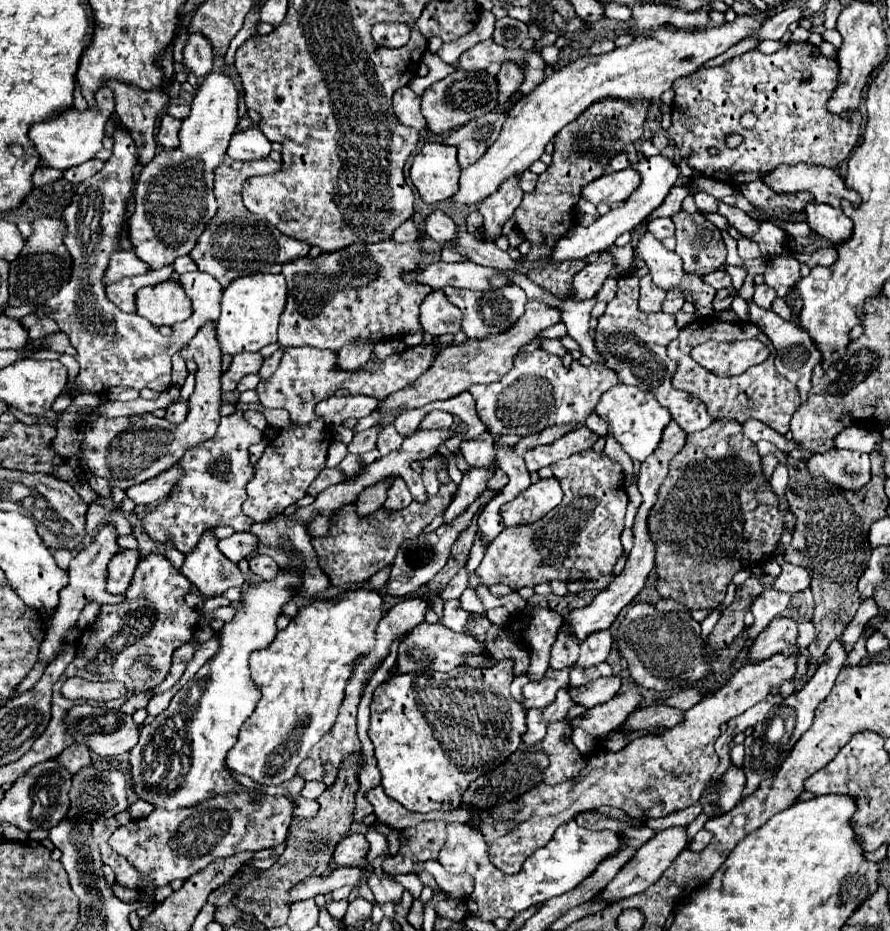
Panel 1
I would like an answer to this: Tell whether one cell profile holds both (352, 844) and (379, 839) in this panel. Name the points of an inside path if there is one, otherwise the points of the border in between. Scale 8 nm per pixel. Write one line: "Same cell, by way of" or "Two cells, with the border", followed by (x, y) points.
Two cells, with the border (366, 836), (369, 842), (369, 852), (368, 855), (365, 857), (367, 866)

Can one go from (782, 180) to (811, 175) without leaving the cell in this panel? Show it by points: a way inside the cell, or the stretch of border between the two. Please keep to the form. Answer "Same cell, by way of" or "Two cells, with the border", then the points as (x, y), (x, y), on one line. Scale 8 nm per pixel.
Same cell, by way of (797, 178)

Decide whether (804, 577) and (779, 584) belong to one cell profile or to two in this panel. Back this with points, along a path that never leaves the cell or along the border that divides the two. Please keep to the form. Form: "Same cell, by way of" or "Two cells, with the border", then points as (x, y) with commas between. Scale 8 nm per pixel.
Same cell, by way of (801, 576)

